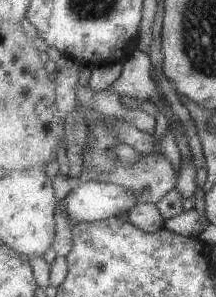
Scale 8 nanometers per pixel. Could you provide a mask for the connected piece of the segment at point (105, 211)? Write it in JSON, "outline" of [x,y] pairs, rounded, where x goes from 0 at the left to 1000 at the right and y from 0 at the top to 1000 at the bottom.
{"outline":[[[440,606],[366,623],[292,677],[301,717],[352,751],[546,731],[556,717],[593,717],[634,684],[644,670],[616,643]]]}

